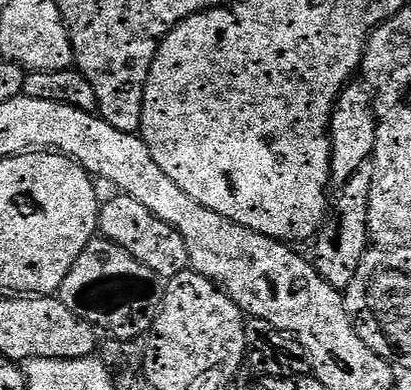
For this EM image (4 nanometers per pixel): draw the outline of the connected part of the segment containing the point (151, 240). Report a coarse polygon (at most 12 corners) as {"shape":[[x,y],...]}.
{"shape":[[121,193],[98,234],[164,281],[191,266],[185,237]]}

